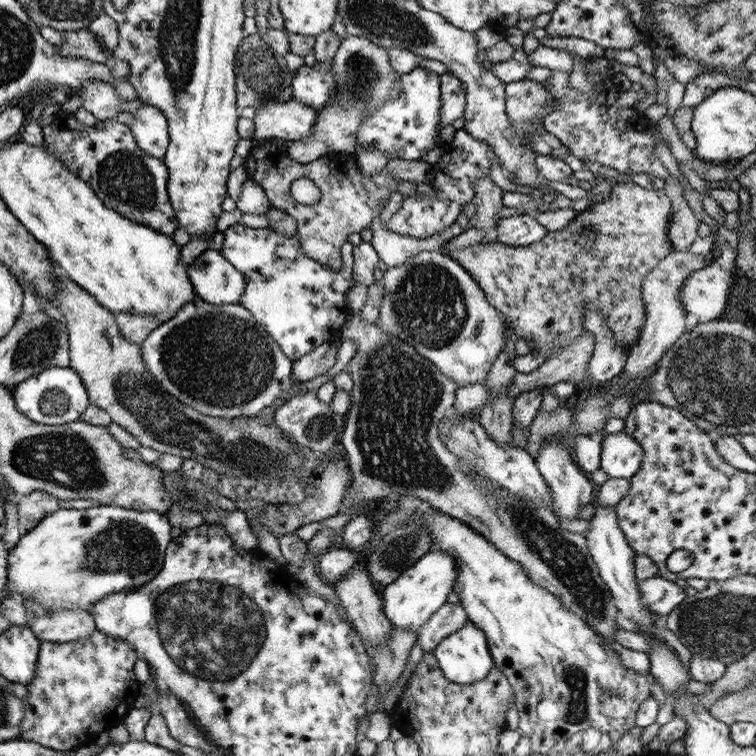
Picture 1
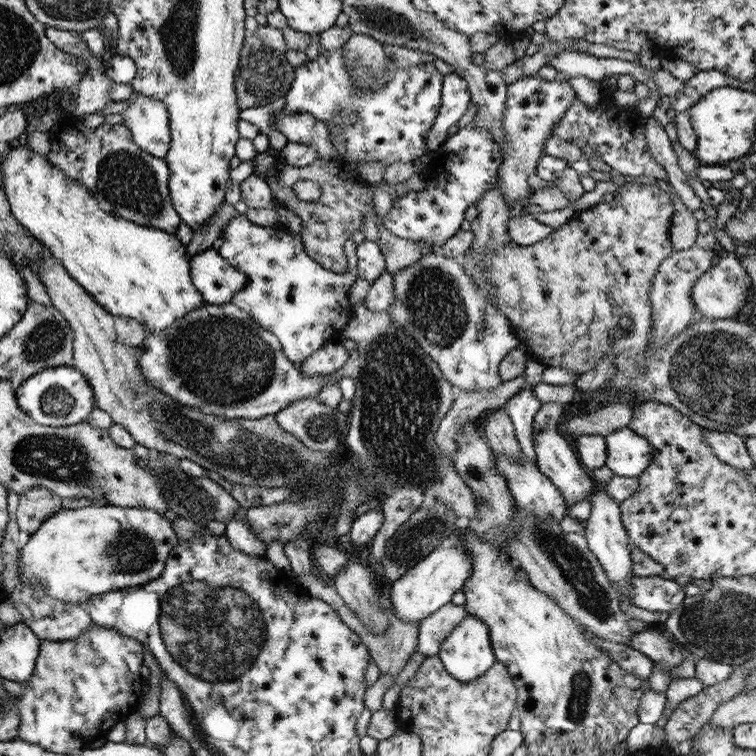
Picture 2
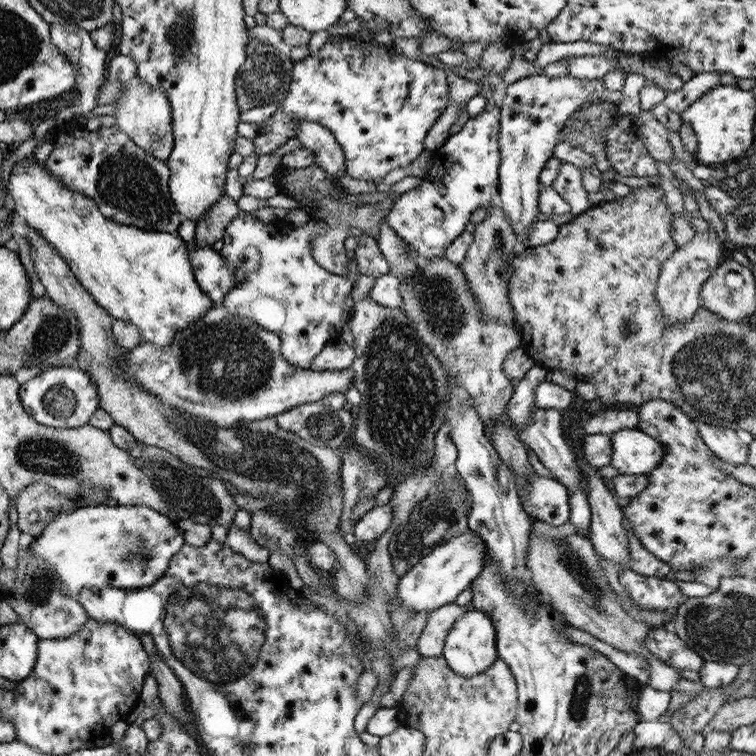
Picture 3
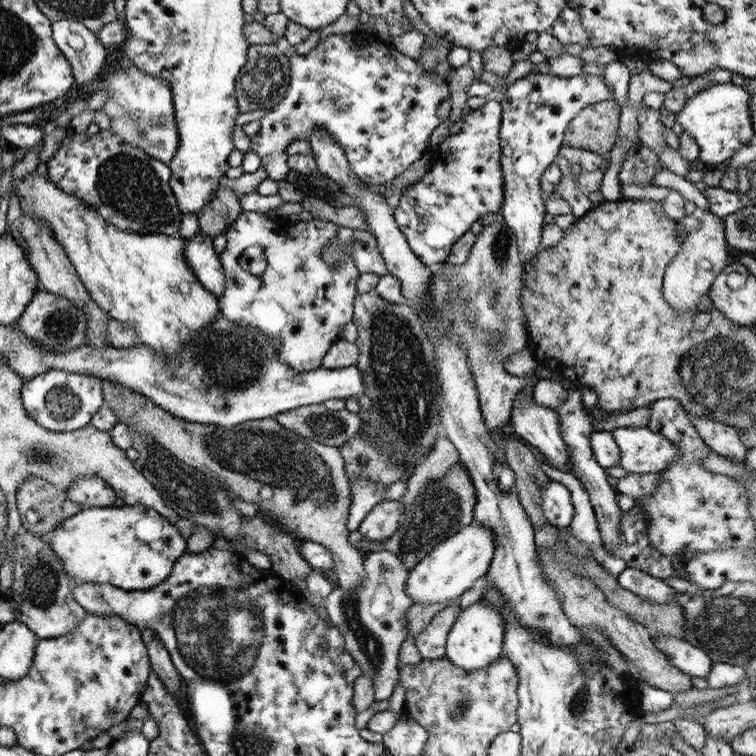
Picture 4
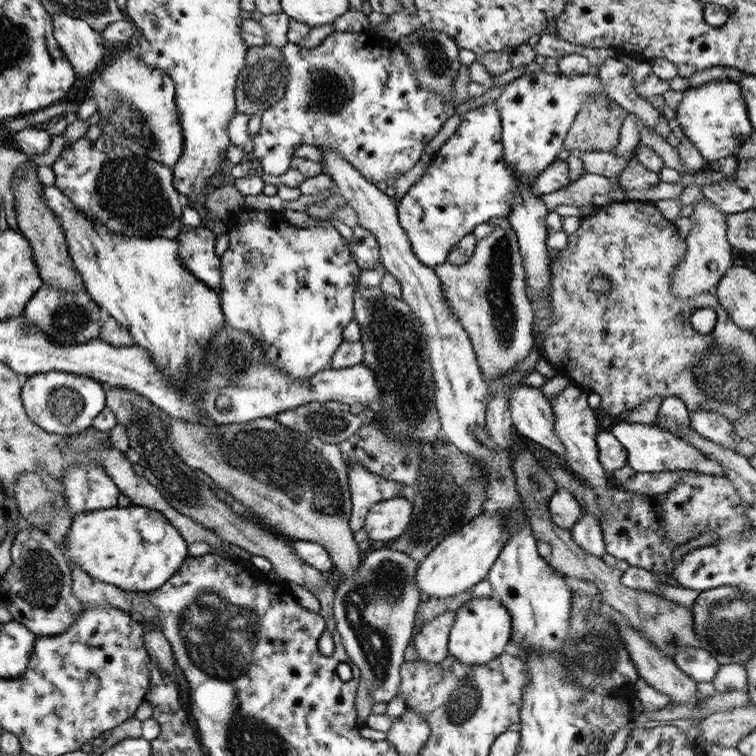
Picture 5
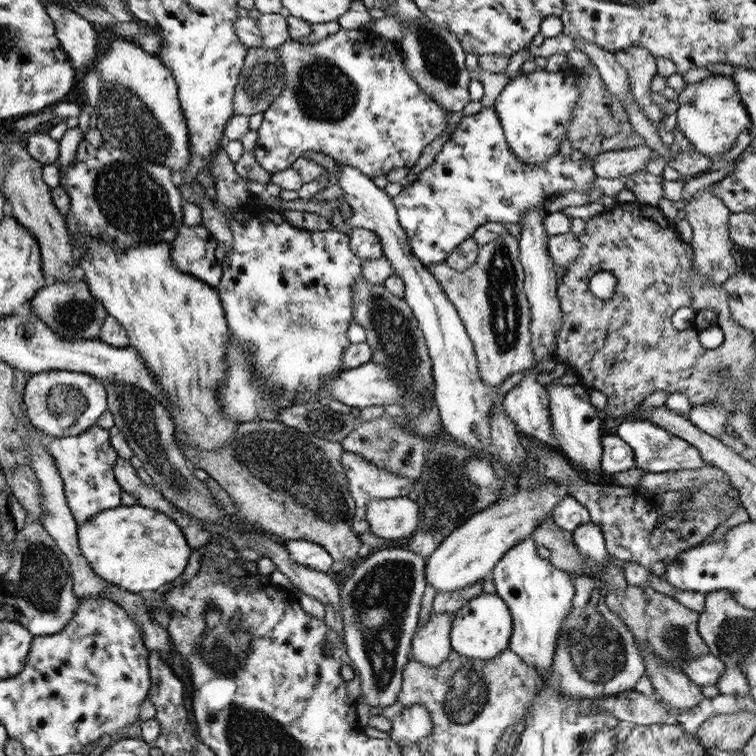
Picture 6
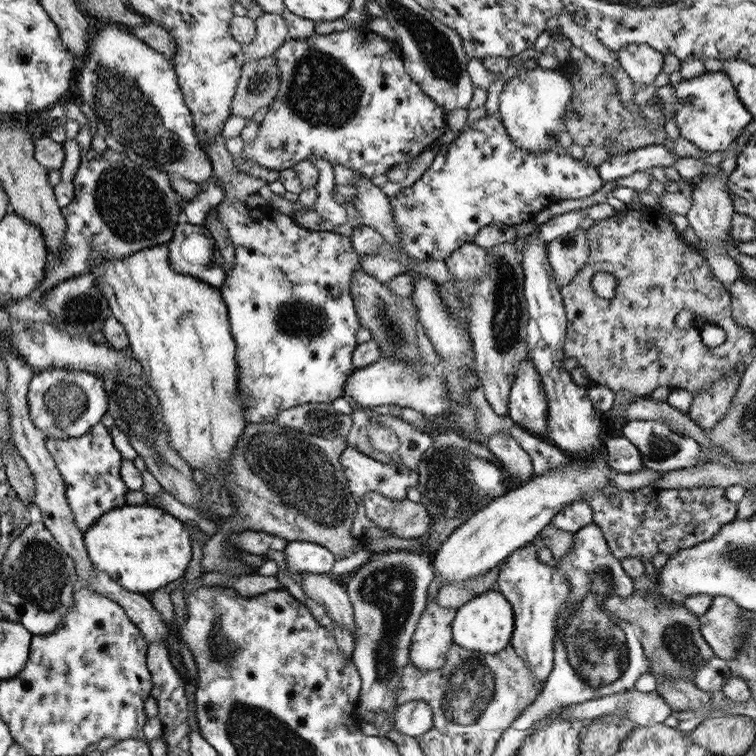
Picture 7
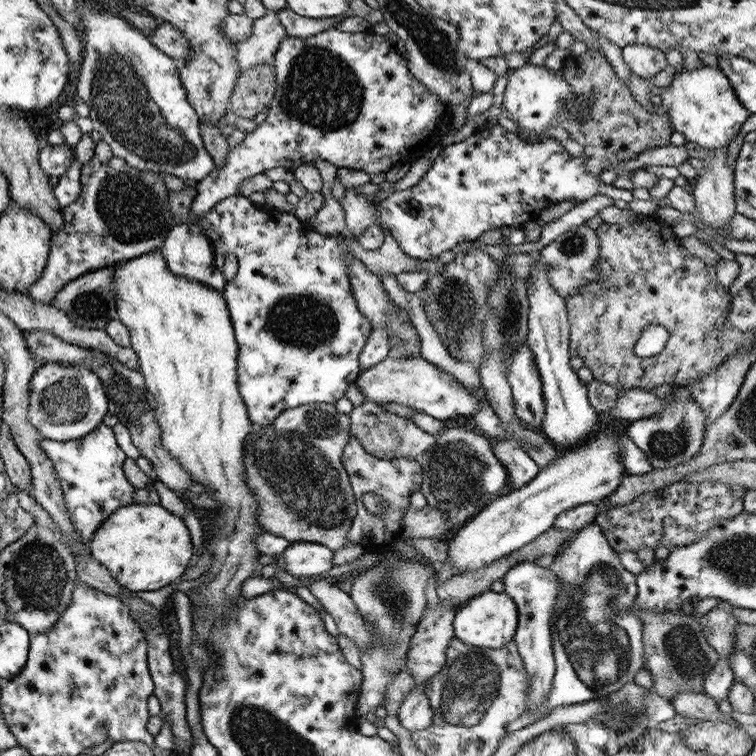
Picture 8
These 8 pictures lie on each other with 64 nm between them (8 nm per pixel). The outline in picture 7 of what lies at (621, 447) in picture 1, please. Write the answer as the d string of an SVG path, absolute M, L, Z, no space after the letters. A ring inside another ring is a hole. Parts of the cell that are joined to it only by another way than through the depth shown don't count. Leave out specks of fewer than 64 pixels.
M631 420L623 424L621 436L625 437L637 452L641 453L643 467L654 471L674 471L685 467L697 466L700 446L693 437L677 434L667 423L656 420Z

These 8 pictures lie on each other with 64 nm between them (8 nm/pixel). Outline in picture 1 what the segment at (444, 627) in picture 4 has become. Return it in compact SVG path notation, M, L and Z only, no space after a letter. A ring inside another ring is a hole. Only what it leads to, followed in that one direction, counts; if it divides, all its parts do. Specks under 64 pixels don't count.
M459 603L443 604L419 627L416 643L421 650L431 653L442 638L461 628L467 621L467 615Z

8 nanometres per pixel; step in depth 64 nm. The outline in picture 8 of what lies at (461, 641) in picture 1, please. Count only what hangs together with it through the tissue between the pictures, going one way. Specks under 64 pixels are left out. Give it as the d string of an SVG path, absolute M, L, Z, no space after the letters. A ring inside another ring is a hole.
M488 590L458 606L452 620L452 636L474 647L501 649L515 634L517 616L517 608L507 594Z

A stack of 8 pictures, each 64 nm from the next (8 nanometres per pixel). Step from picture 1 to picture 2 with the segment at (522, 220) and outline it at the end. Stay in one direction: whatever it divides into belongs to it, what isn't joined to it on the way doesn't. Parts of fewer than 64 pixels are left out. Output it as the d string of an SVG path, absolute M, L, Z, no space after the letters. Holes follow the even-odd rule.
M527 213L519 218L508 218L507 220L509 242L521 247L545 240L553 230L552 227L539 223Z

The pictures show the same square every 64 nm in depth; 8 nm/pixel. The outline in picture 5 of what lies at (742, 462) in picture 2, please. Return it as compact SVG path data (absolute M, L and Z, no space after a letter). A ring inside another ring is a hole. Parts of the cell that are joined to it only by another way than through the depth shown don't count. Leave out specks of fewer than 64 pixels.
M697 410L689 413L689 426L701 436L711 440L715 444L731 449L742 451L737 448L736 435L738 432L733 423L727 417L713 411Z

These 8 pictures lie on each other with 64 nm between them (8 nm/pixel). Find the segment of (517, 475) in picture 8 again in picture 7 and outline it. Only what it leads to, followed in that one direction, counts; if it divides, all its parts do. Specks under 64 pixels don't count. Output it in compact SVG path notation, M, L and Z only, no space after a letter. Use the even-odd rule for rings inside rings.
M502 432L489 436L487 449L499 460L513 481L525 483L534 476L531 459L511 436Z

